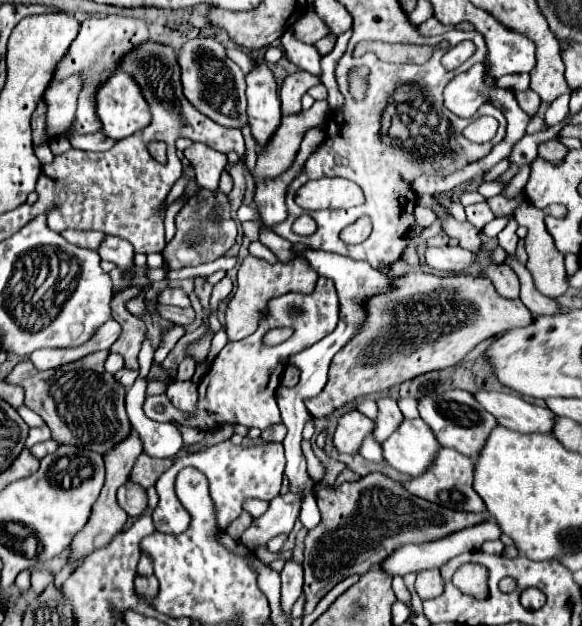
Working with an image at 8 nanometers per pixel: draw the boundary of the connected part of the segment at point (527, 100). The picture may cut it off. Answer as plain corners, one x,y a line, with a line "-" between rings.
530,88
526,92
517,92
516,99
520,108
530,116
534,116
541,104
541,99

